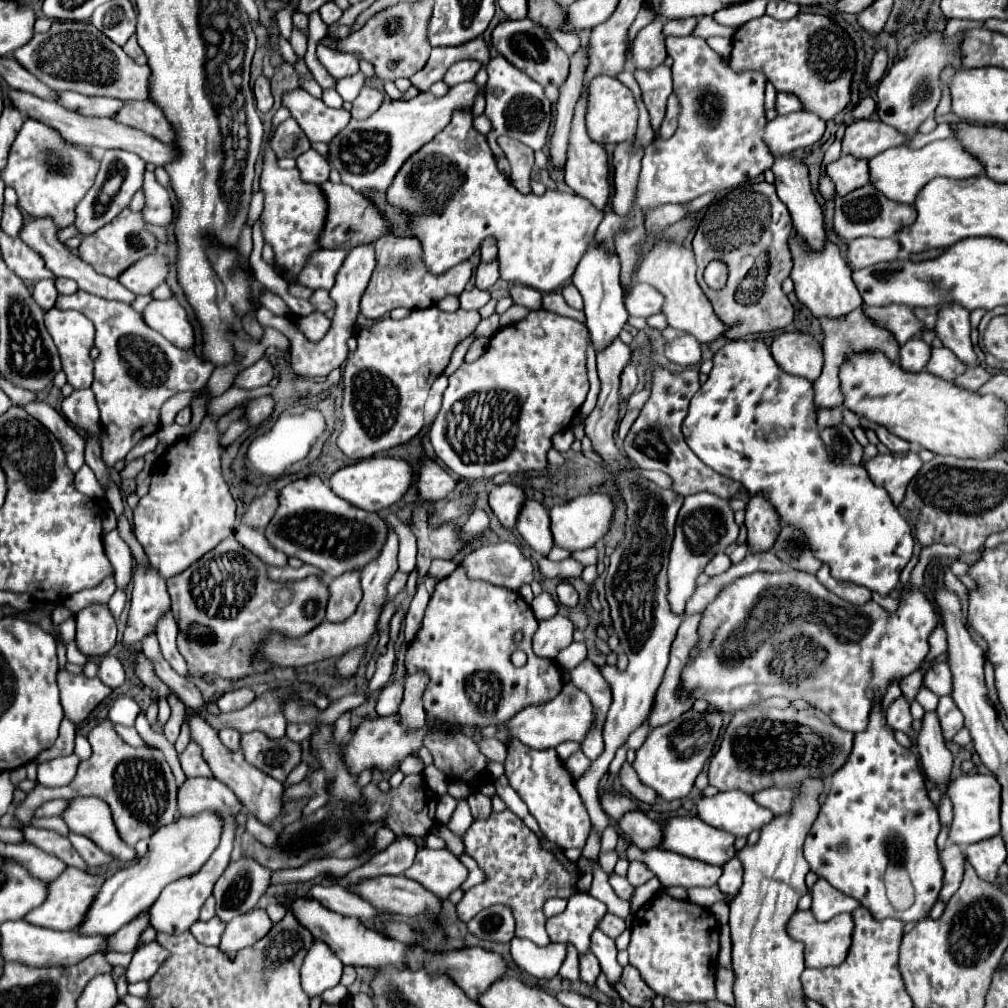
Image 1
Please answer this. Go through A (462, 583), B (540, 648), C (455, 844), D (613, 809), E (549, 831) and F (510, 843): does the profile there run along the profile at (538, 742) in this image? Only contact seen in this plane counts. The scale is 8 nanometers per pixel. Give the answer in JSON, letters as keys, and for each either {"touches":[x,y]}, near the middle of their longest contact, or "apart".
{"A":{"touches":[535,704]},"B":"apart","C":"apart","D":"apart","E":{"touches":[531,747]},"F":"apart"}

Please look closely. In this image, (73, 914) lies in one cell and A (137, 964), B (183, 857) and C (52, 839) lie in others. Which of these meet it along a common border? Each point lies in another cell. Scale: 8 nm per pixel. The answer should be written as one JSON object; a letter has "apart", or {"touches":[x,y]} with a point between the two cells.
{"A":"apart","B":{"touches":[89,905]},"C":{"touches":[77,868]}}

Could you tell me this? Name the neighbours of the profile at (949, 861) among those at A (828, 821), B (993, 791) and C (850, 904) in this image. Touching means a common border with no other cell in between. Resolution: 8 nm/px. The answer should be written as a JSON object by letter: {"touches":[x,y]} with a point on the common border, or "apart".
{"A":{"touches":[942,875]},"B":{"touches":[956,844]},"C":"apart"}

